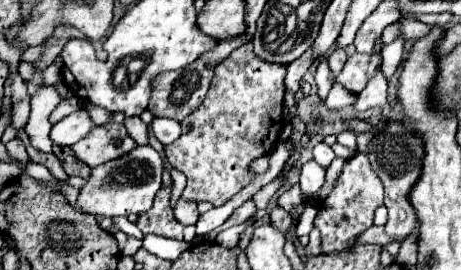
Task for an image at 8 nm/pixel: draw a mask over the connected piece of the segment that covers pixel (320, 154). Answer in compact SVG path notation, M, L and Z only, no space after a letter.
M320 142L320 144L314 146L314 160L316 160L322 168L328 168L334 158L336 158L336 156L334 156L334 152L332 152L332 148L330 148L328 144Z

